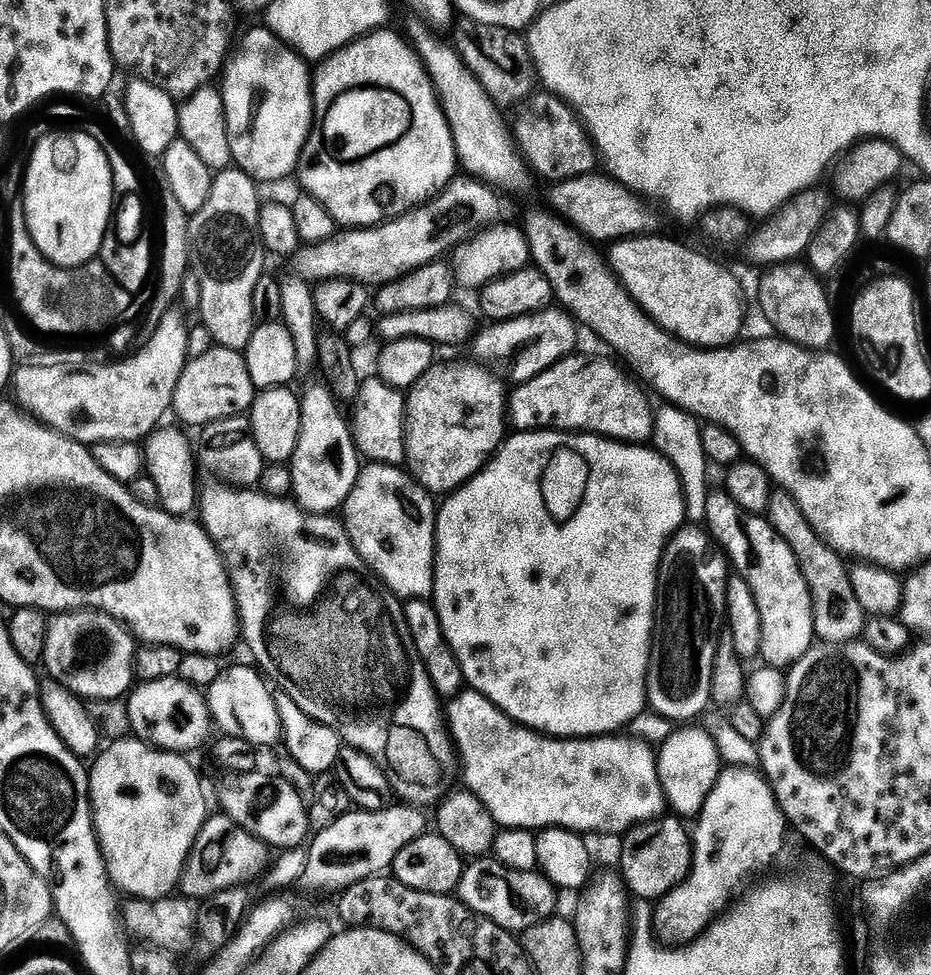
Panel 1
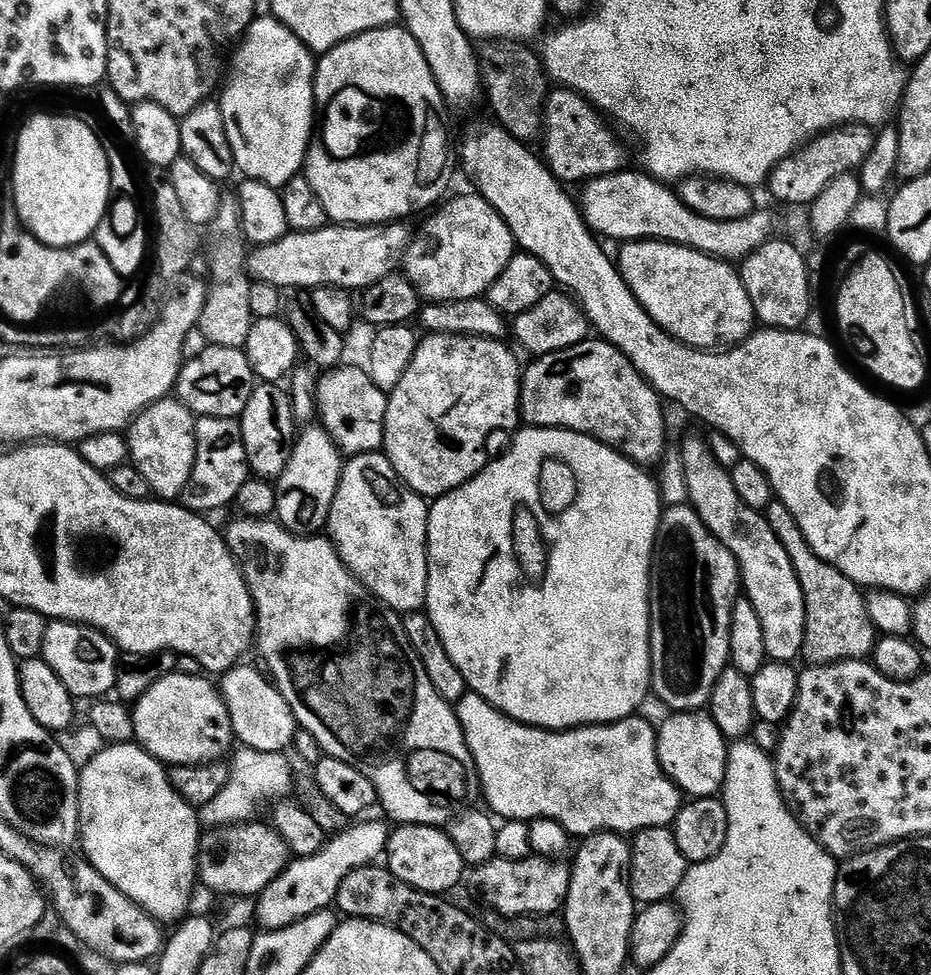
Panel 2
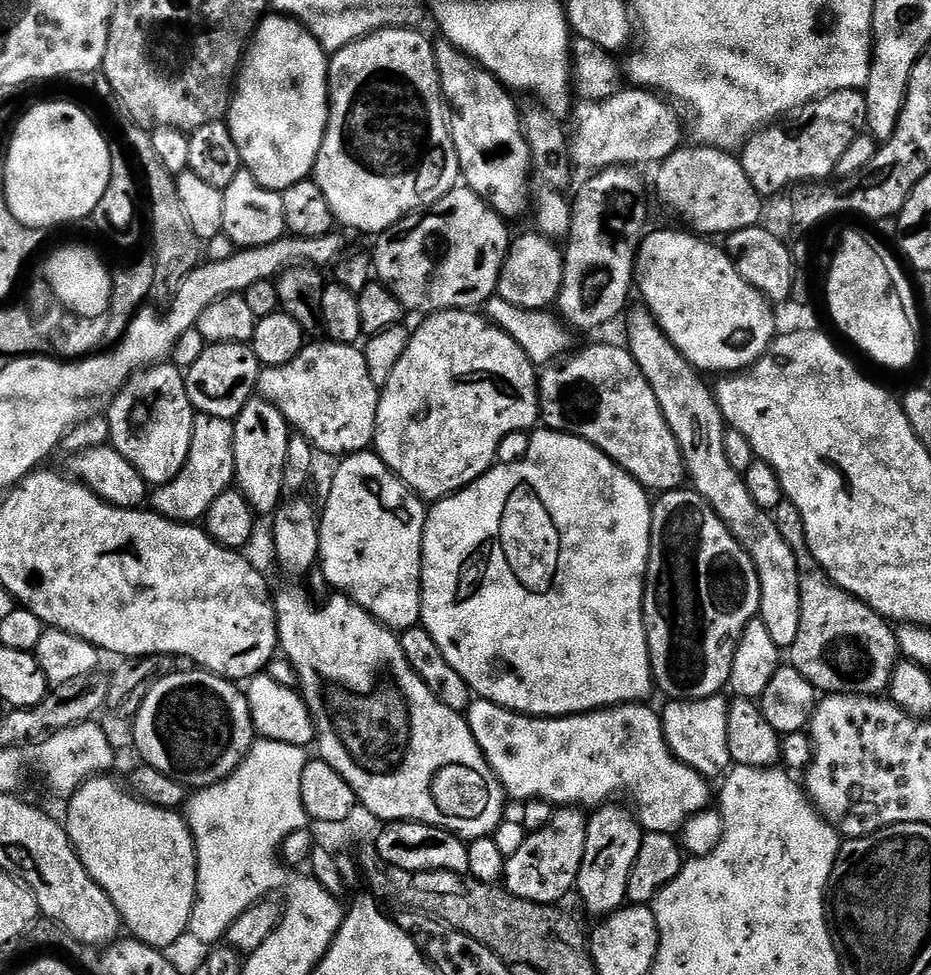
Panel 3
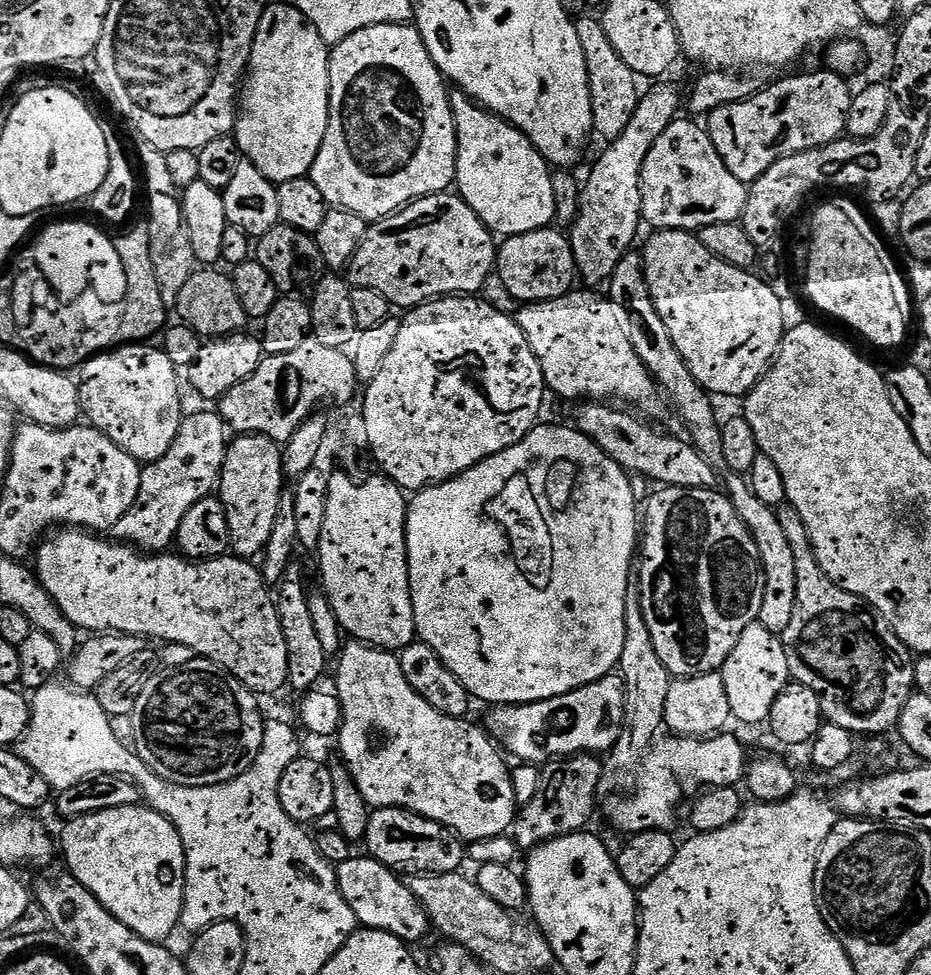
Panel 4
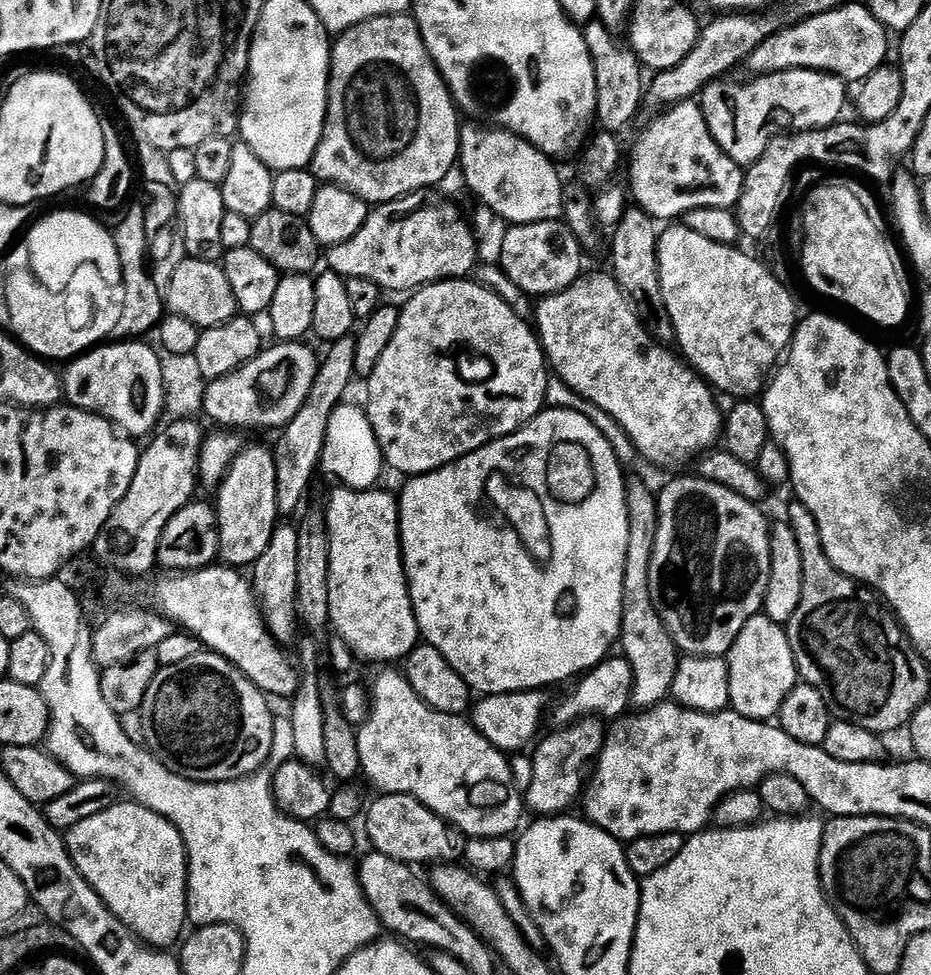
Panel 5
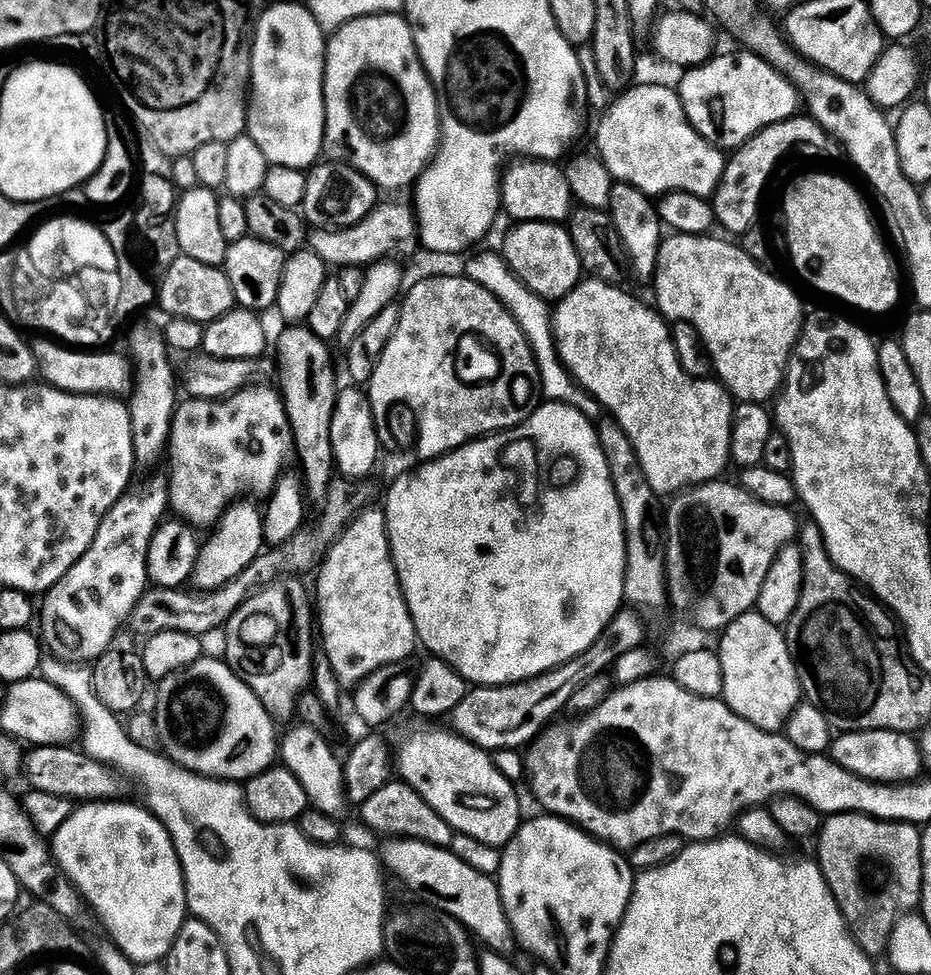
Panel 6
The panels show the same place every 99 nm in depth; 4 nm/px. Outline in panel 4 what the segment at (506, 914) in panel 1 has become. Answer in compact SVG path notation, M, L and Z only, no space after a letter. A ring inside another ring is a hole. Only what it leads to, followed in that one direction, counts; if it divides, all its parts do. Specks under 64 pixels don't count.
M581 754L569 759L564 768L552 781L545 783L533 801L519 809L514 821L514 839L521 849L531 850L548 840L563 836L573 836L575 832L585 831L588 819L596 808L596 791L600 788L602 764L599 759Z

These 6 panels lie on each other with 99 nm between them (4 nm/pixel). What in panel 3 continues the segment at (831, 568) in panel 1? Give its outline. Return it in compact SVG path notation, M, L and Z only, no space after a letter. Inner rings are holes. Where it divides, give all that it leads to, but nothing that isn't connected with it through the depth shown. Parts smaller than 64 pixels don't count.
M785 498L778 502L771 518L778 526L778 534L786 538L786 546L794 550L794 558L798 562L798 582L800 583L800 621L798 622L798 634L794 638L790 649L791 667L802 674L821 693L851 692L857 696L880 696L889 691L892 683L892 671L898 663L898 649L896 646L896 634L893 625L879 616L869 604L864 604L857 596L852 596L846 590L842 590L832 582L808 545L806 538L806 526L802 522L802 514L798 514L798 506Z

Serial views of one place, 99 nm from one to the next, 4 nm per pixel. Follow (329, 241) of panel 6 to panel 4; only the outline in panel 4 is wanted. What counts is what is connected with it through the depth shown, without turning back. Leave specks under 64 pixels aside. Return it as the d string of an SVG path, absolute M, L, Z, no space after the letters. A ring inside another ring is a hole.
M451 191L437 192L435 196L413 200L397 212L369 223L362 238L362 246L358 246L346 272L355 287L378 290L378 294L385 296L397 309L411 310L429 300L479 293L478 290L487 282L488 275L493 275L497 251L494 233L486 227L482 218L478 218L478 214L474 214L474 210L470 210L470 206L459 194Z

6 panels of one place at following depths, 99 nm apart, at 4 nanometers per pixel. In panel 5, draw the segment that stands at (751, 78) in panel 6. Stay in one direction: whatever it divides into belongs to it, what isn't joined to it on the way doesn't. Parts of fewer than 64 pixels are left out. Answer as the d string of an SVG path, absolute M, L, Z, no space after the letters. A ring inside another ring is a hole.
M792 68L785 72L769 72L766 76L756 76L749 84L728 83L709 84L700 93L698 103L714 142L737 166L749 166L758 162L774 133L791 134L829 128L832 124L841 123L843 117L840 115L844 112L846 85L838 77L831 76L830 73L816 72L814 69Z

